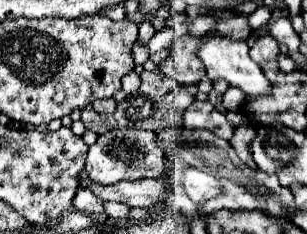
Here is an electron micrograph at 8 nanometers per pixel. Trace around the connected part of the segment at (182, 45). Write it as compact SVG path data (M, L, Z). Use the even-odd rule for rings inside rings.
M181 37L173 43L171 49L171 77L177 79L183 85L197 85L203 77L203 63L199 63L199 57L195 55L195 45L199 45L199 37ZM185 77L185 79L183 79Z

